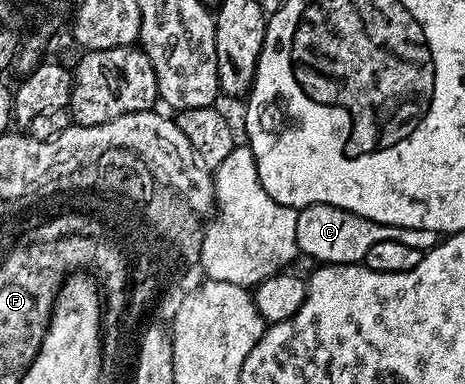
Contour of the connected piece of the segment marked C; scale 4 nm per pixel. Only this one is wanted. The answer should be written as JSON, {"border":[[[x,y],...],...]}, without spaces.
{"border":[[[309,204],[297,212],[295,222],[295,242],[302,257],[310,256],[321,264],[360,264],[364,261],[367,250],[375,242],[403,242],[403,246],[428,250],[439,243],[438,233],[418,228],[396,228],[390,224],[380,224],[354,212],[336,208],[330,204]]]}

